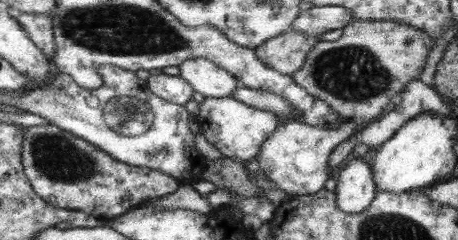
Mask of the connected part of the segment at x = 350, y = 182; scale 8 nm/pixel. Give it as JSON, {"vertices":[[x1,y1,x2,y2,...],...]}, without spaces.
{"vertices":[[361,158,352,159,340,171,335,193,339,208,346,214,366,212,379,193,372,165]]}

